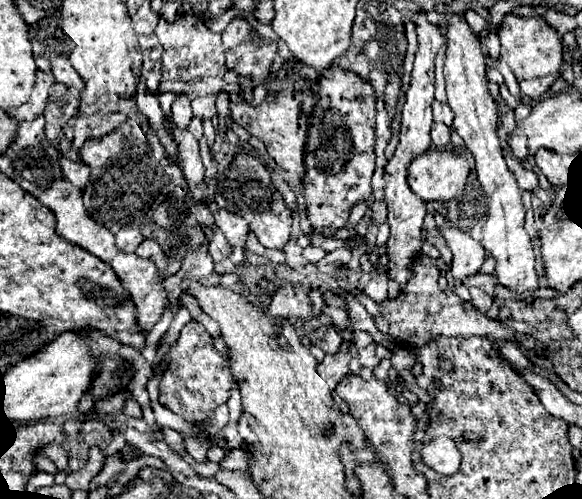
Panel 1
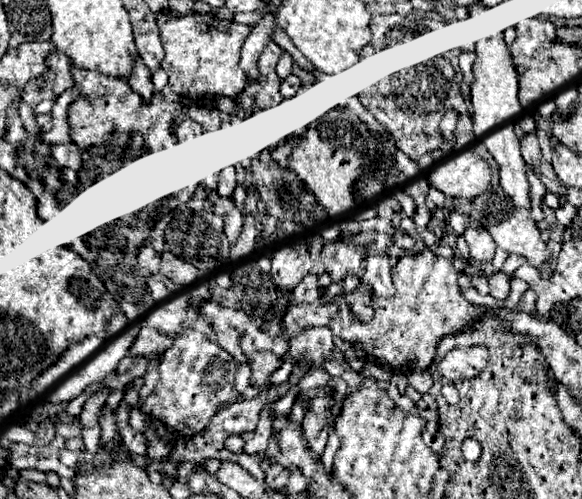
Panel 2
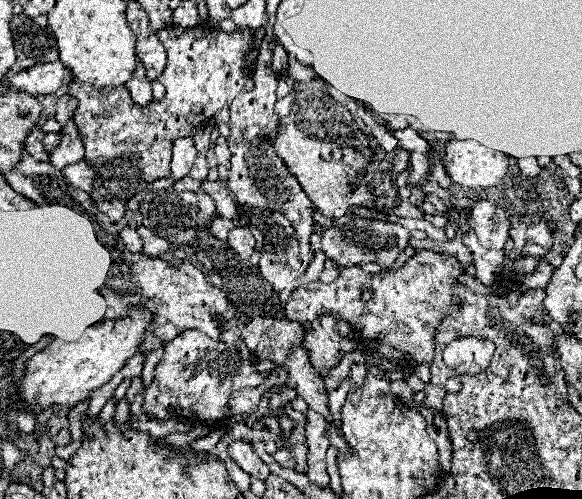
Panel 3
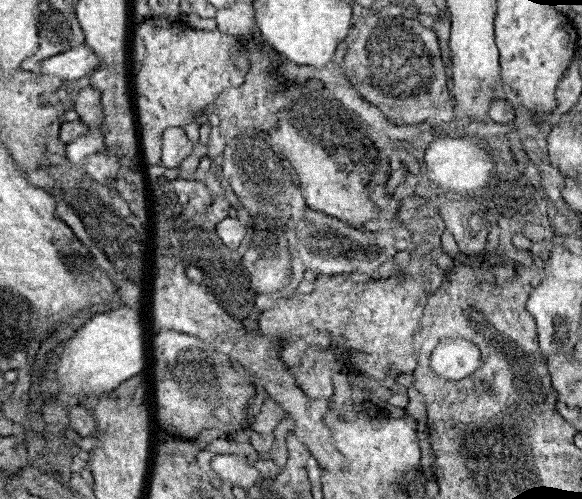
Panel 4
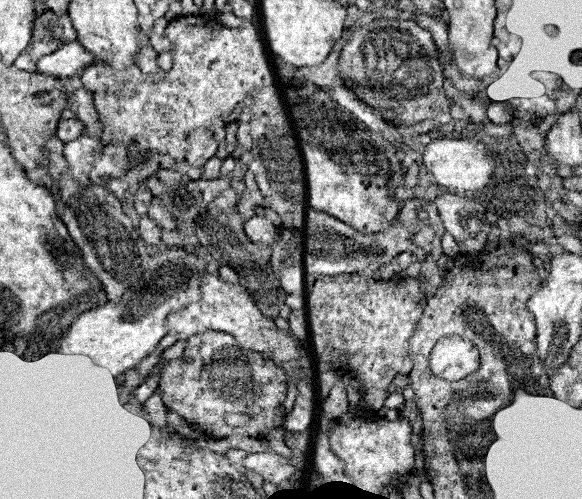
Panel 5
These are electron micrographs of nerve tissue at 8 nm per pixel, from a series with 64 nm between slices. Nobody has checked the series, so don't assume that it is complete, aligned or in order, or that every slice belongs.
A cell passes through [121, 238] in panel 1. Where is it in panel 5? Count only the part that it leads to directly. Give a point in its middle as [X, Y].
[150, 230]

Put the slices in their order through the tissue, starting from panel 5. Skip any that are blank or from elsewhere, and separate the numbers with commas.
5, 4, 3, 2, 1

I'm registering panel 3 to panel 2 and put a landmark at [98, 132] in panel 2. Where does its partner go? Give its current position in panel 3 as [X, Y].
[101, 151]

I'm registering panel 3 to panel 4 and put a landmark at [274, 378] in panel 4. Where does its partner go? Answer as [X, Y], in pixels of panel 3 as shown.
[296, 367]

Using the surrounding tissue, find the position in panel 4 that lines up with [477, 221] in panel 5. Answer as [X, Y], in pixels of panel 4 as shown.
[478, 220]

